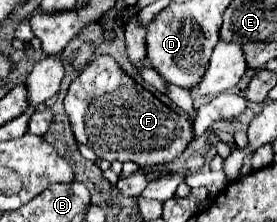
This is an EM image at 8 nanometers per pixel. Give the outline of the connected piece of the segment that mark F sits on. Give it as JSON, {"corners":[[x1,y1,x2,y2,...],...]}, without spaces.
{"corners":[[97,56,69,86,65,96,65,112,69,114,69,122,73,134,79,144,89,146,103,160,119,160,119,162,137,162,141,168,153,168,159,164,173,162,183,154,185,146,193,140,193,120,187,114,179,114,163,104,155,94,129,78,119,64,111,56]]}

